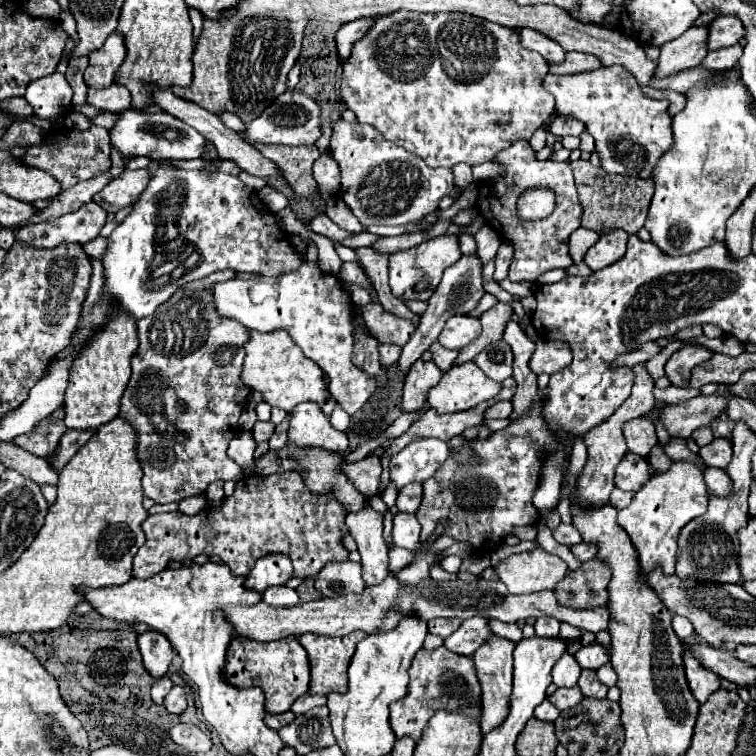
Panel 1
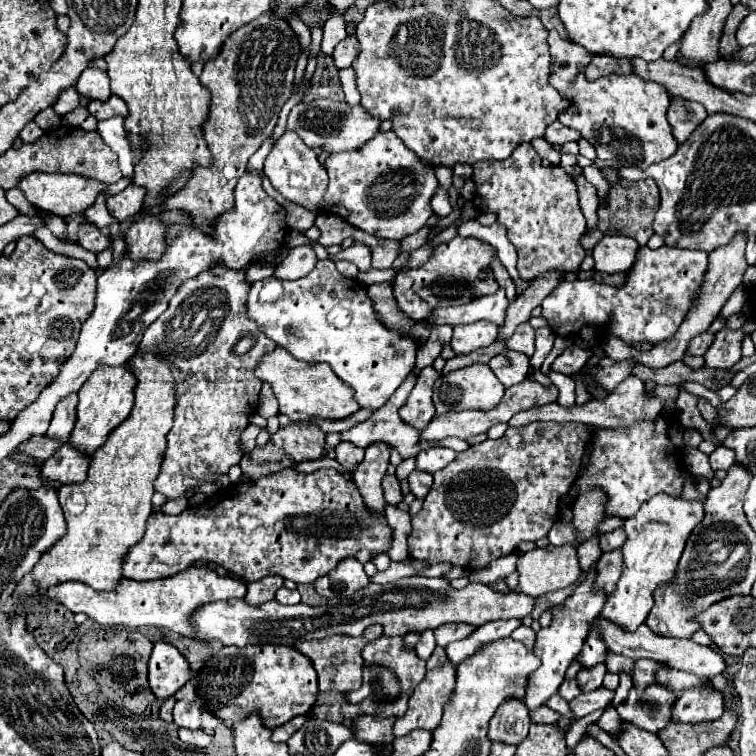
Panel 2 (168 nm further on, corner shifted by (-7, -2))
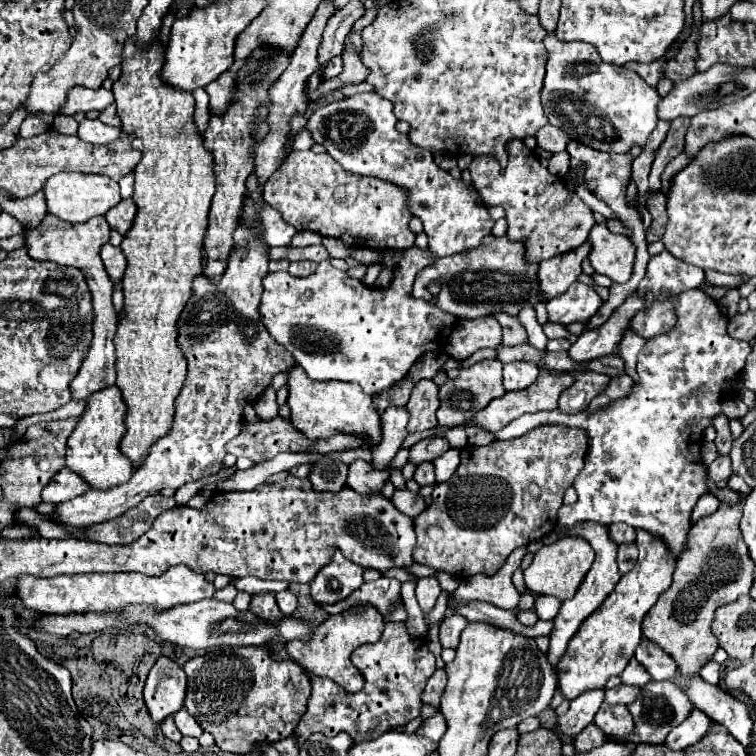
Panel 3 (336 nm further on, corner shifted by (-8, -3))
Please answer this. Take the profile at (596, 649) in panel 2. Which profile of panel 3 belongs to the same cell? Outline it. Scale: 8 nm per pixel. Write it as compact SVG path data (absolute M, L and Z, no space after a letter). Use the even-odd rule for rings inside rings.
M637 530L639 558L631 572L627 572L607 600L581 624L579 632L569 642L567 654L561 658L557 666L559 688L563 690L565 698L573 700L585 690L605 688L609 676L617 676L625 670L629 660L633 658L637 644L641 642L641 622L651 606L657 602L659 594L665 592L671 584L671 576L675 570L675 560L669 556L669 548L657 540L657 536L649 536L649 532Z

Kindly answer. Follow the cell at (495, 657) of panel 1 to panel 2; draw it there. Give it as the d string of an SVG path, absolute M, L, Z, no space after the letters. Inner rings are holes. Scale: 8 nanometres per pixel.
M510 699L500 705L496 715L490 721L488 737L496 743L506 745L518 745L526 735L530 727L528 707L516 699Z

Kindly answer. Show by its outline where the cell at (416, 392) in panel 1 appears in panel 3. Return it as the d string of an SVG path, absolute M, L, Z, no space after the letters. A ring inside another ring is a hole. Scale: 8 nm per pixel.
M419 380L411 392L411 398L407 402L407 412L409 412L409 432L421 432L421 430L431 430L437 426L435 412L439 408L439 398L437 398L437 384L433 380Z

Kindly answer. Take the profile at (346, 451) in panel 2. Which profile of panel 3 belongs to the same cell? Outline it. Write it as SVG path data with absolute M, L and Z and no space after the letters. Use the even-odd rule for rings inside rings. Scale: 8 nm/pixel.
M355 460L353 464L349 464L349 476L347 476L347 486L353 488L359 494L369 494L369 492L379 492L385 484L385 480L389 478L389 472L383 470L375 470L371 468L369 462L365 460Z

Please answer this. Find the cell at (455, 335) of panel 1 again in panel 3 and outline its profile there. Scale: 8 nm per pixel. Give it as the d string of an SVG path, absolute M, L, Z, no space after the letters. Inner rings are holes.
M483 316L477 320L459 320L449 334L447 354L461 360L469 358L481 348L497 348L501 344L501 326L493 316Z

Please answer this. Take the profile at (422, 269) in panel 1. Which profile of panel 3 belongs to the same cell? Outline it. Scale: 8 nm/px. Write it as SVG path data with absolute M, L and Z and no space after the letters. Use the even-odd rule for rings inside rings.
M489 234L489 236L485 236L485 240L481 240L481 244L477 248L473 248L473 252L459 252L453 256L445 256L437 264L423 268L415 278L413 296L425 298L425 300L435 300L435 304L439 308L443 308L445 312L449 312L457 318L481 318L481 316L495 314L495 312L507 312L511 316L517 316L523 304L535 306L539 302L537 268L539 268L539 264L525 260L525 248L521 242L511 242L507 236L495 238ZM433 284L439 286L437 294L433 294L429 290Z

